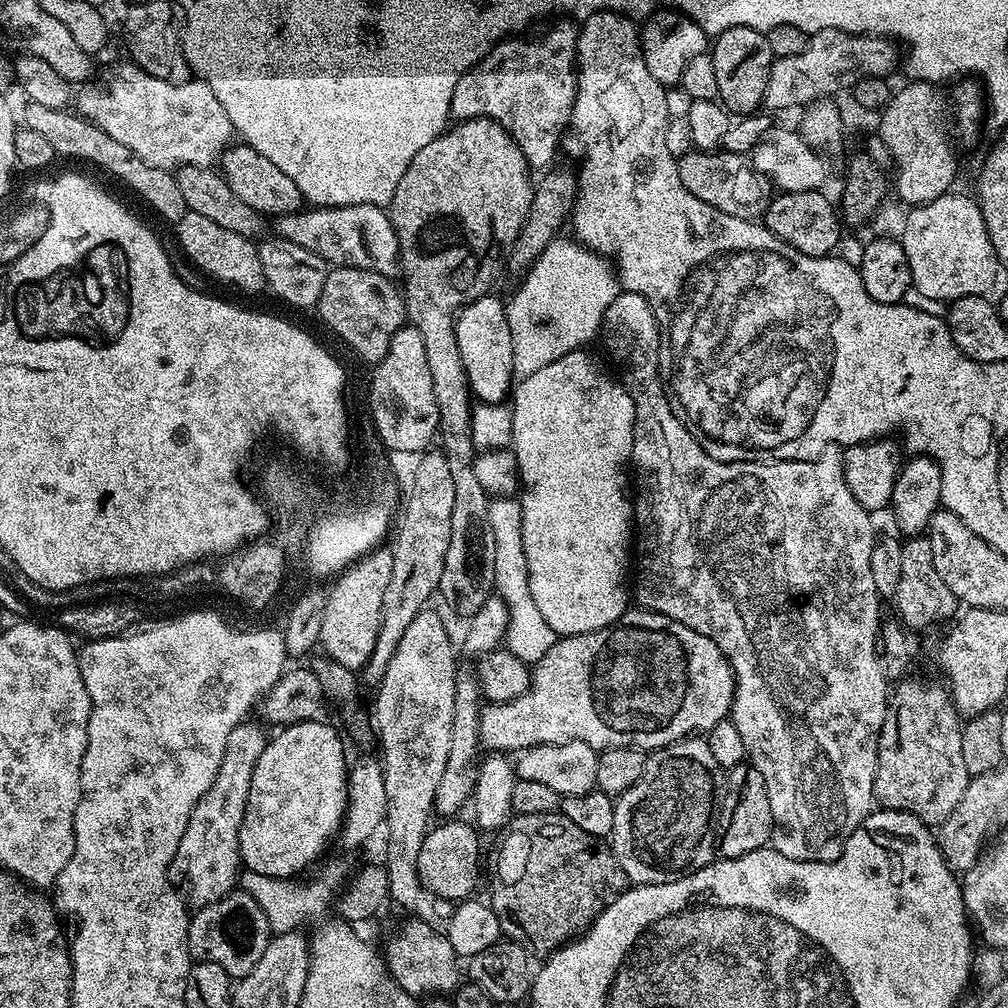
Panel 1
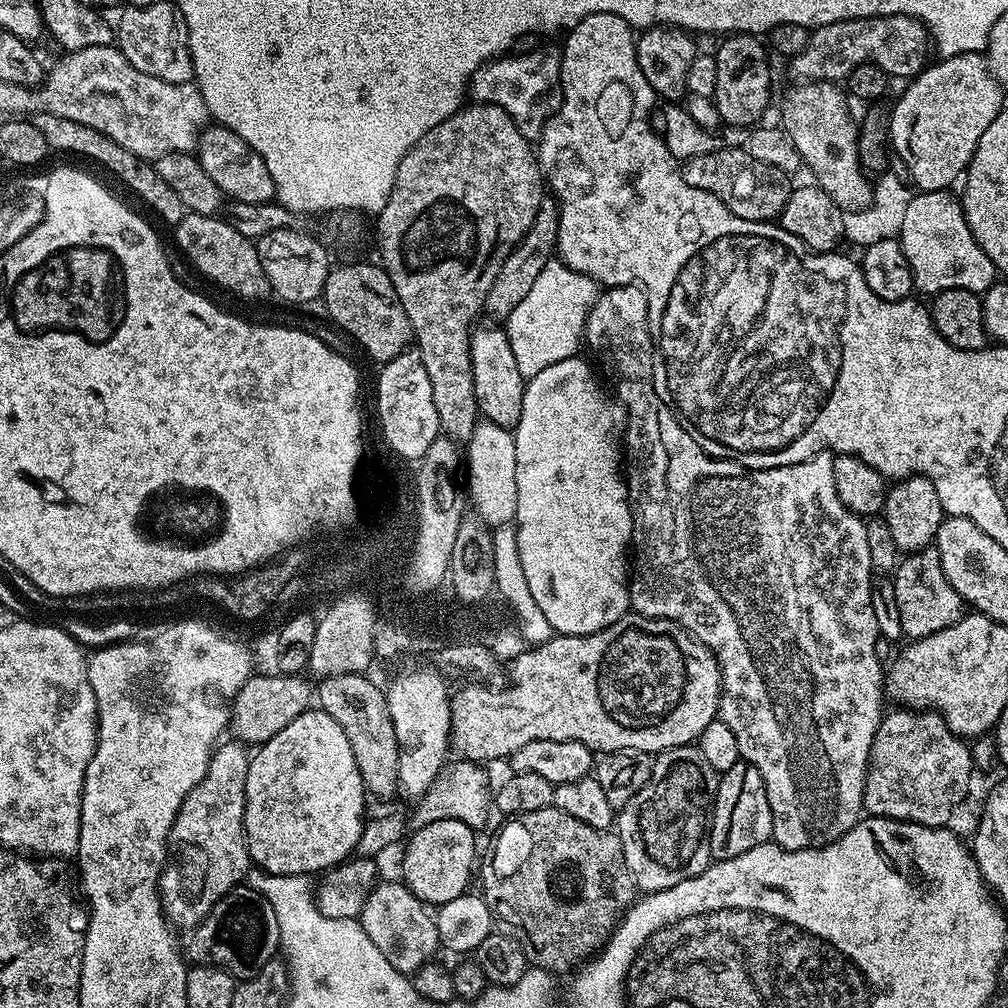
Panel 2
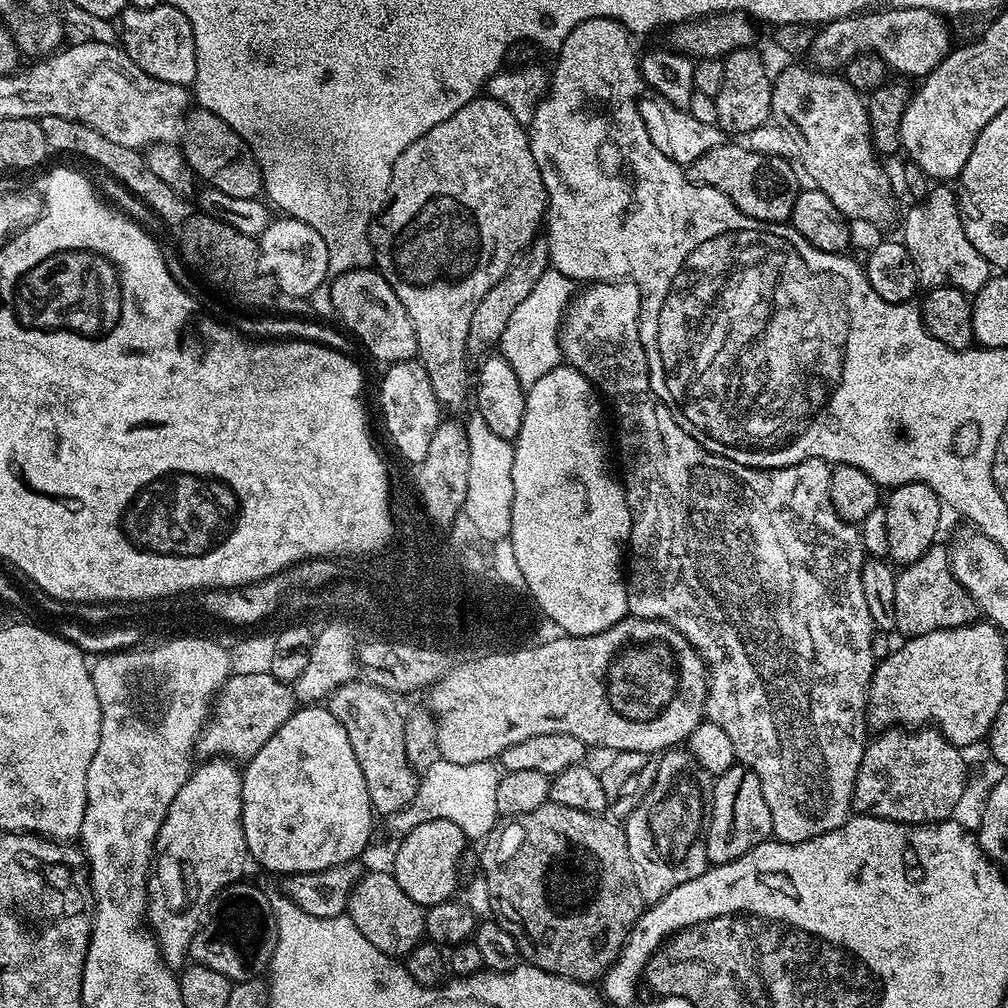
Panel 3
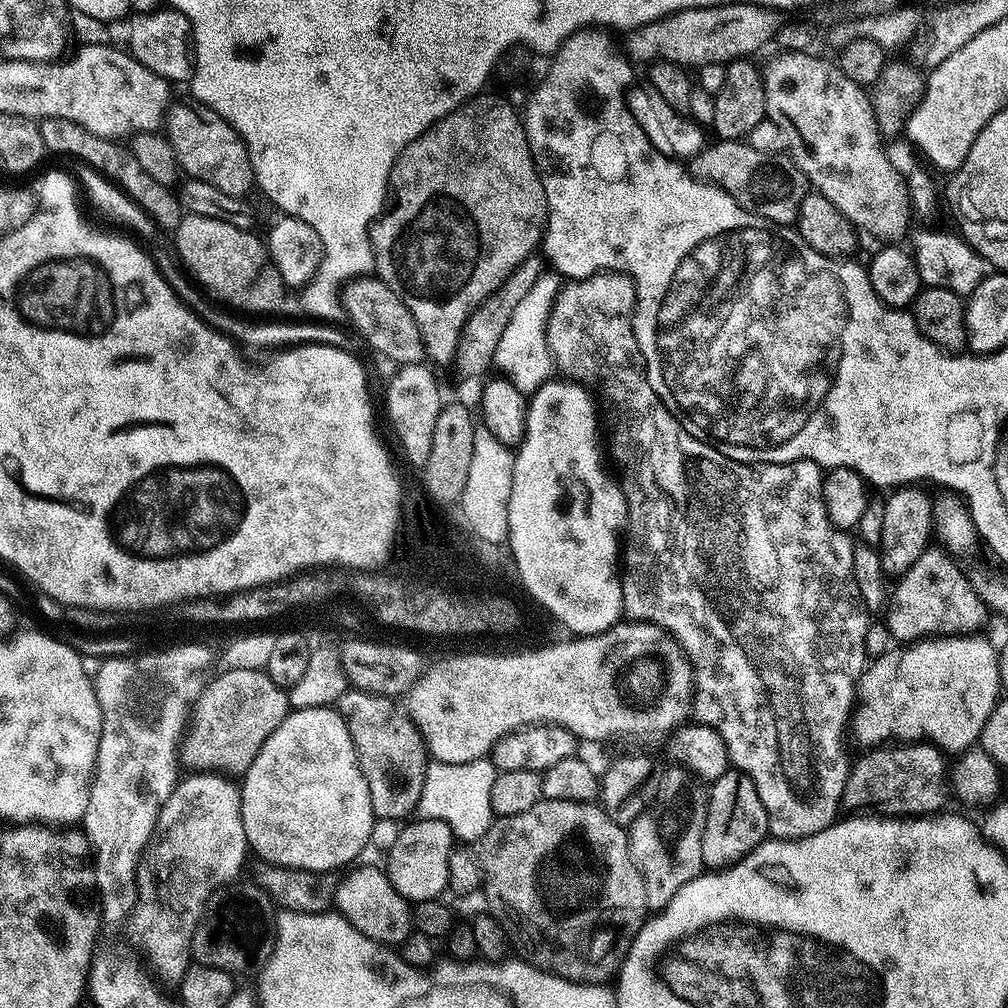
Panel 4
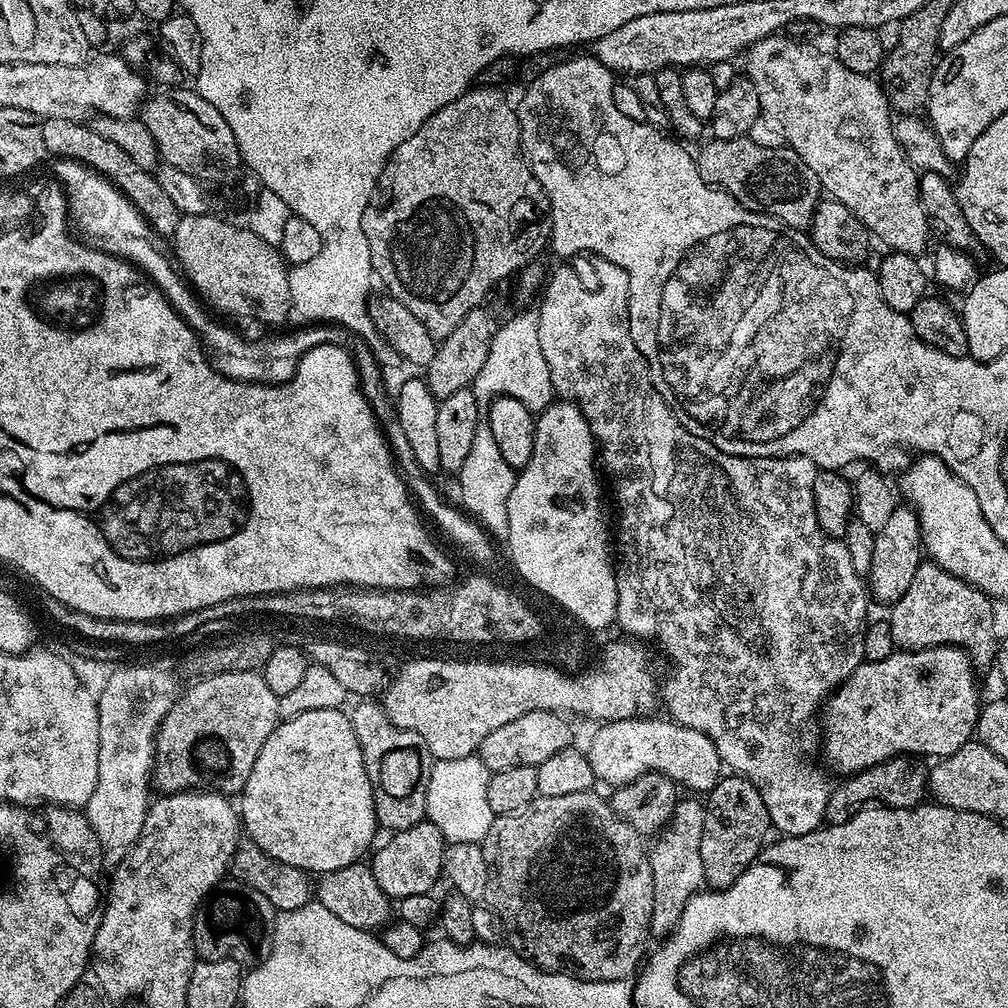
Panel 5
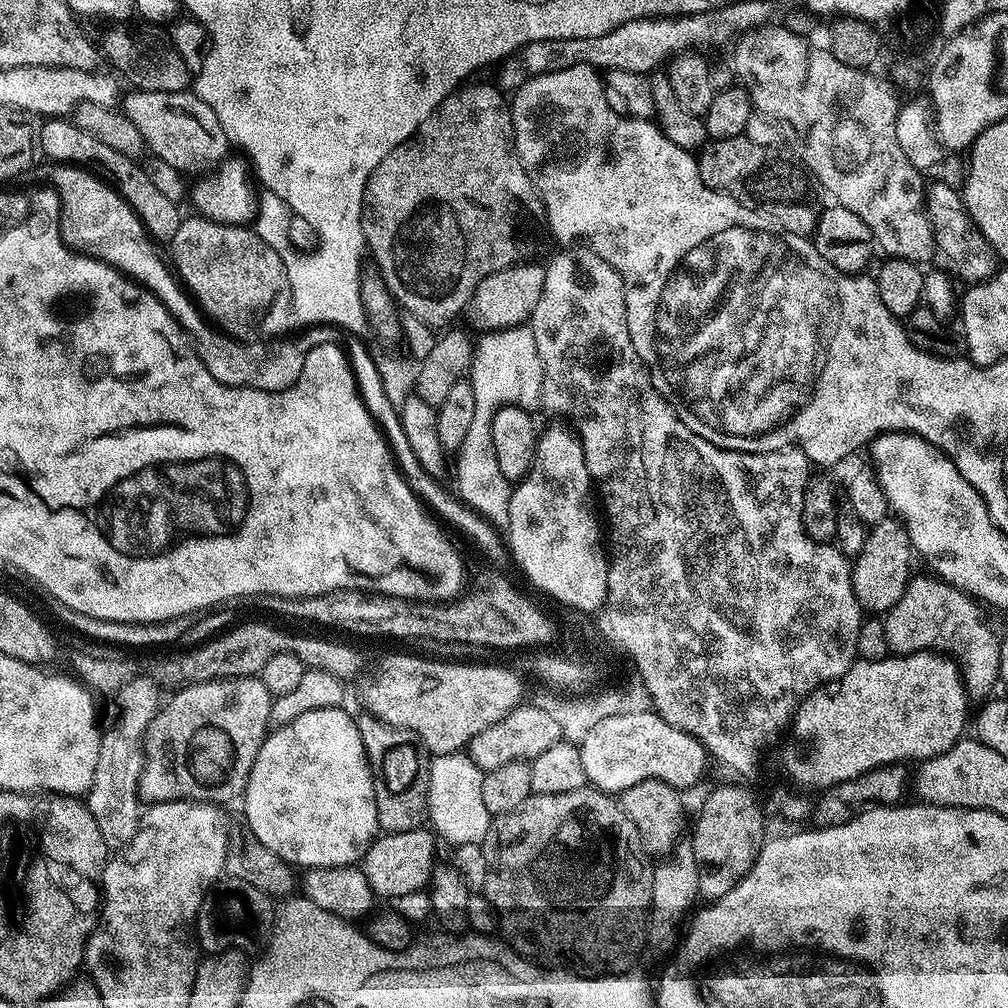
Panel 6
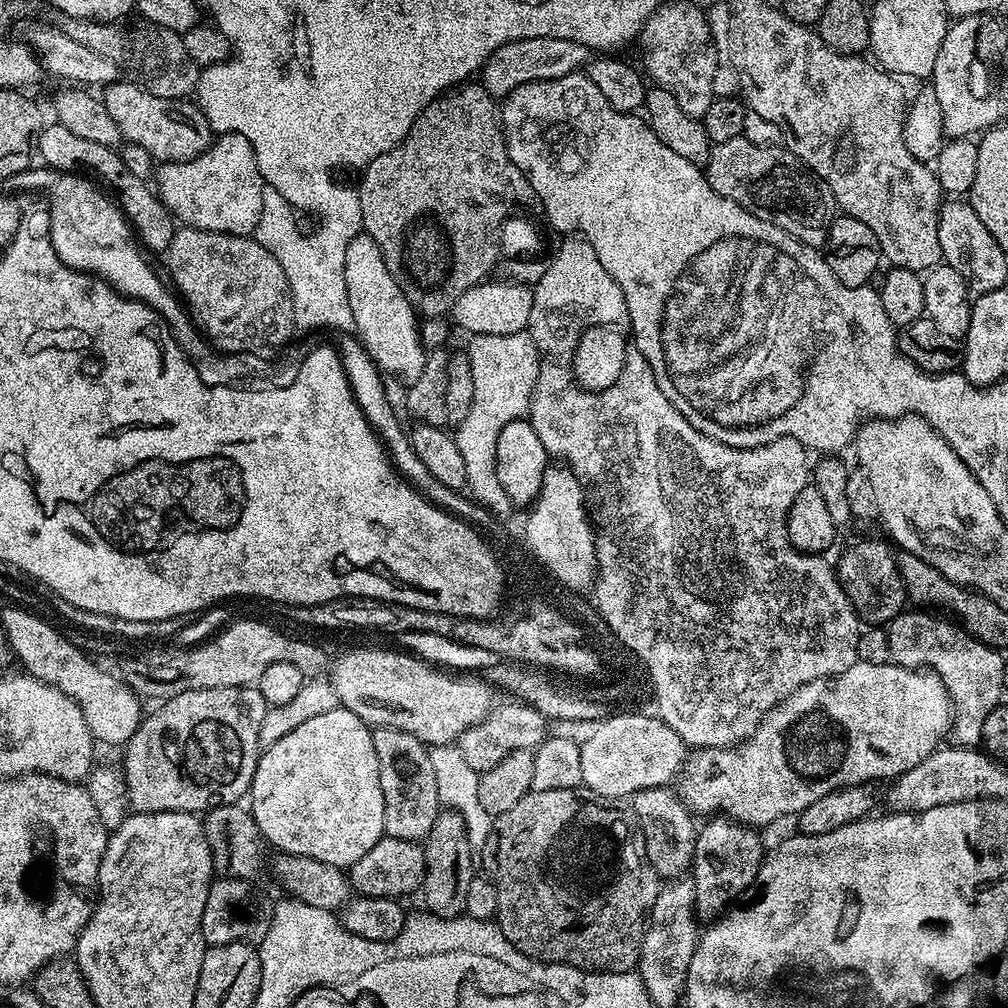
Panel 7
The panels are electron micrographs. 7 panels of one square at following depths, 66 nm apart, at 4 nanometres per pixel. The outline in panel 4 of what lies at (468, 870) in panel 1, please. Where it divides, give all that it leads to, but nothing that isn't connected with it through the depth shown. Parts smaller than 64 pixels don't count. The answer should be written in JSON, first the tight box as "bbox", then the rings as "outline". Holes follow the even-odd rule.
{"bbox":[388,818,454,902],"outline":[[[416,818],[405,823],[388,852],[388,880],[410,902],[435,900],[448,888],[450,856],[454,849],[452,828],[444,821]],[[418,819],[418,820],[416,820]],[[416,820],[416,821],[415,821]],[[413,823],[413,824],[412,824]]]}

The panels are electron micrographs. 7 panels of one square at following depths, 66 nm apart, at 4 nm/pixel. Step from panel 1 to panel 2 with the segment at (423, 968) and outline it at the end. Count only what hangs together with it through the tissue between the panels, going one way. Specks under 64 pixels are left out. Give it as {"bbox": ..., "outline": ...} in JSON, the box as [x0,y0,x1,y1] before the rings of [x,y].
{"bbox":[358,882,441,974],"outline":[[[403,882],[377,883],[366,898],[358,919],[366,934],[370,934],[370,942],[374,942],[378,950],[382,950],[386,962],[390,962],[390,966],[394,966],[394,970],[399,972],[415,974],[436,956],[436,951],[441,951],[433,913]]]}

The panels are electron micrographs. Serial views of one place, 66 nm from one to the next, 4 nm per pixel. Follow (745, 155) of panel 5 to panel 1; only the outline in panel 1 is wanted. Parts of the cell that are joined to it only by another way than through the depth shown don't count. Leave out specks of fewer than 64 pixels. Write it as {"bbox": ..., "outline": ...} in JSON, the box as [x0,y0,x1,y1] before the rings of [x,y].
{"bbox":[678,150,774,220],"outline":[[[688,150],[685,156],[679,157],[678,174],[682,178],[682,186],[686,186],[694,198],[702,198],[702,202],[743,220],[763,217],[774,195],[771,182],[739,152]]]}

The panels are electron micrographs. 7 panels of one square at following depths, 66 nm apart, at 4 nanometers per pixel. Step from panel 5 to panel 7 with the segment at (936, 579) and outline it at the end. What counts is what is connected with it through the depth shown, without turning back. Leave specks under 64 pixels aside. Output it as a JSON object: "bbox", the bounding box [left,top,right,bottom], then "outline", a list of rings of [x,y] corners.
{"bbox":[887,611,1005,748],"outline":[[[914,611],[918,612],[899,612],[887,625],[891,663],[900,664],[903,668],[927,666],[936,672],[952,700],[951,743],[962,748],[977,747],[984,738],[986,718],[990,718],[992,711],[1000,707],[1005,699],[1005,653],[1001,649],[991,648],[989,644],[983,644],[955,619],[939,611]]]}

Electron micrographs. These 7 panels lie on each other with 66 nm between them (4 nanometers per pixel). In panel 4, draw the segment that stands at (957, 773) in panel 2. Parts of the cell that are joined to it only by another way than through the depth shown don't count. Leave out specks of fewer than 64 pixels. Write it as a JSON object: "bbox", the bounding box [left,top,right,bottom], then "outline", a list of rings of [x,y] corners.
{"bbox":[840,742,950,818],"outline":[[[904,742],[899,746],[873,748],[860,755],[864,756],[857,760],[855,757],[848,769],[840,799],[849,813],[875,810],[893,818],[915,818],[939,813],[945,807],[944,799],[950,796],[950,768],[947,763],[944,765],[945,753],[935,744]]]}

